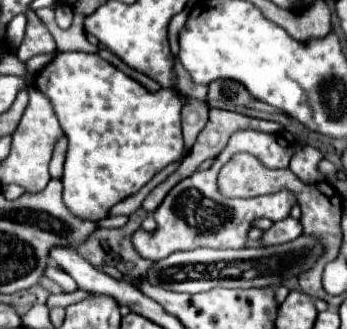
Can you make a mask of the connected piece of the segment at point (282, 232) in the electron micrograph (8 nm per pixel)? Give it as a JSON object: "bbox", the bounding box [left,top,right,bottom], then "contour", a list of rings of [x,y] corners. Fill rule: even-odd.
{"bbox":[260,216,302,246],"contour":[[[286,216],[284,220],[274,222],[260,238],[262,246],[278,246],[280,242],[288,242],[288,240],[296,240],[302,234],[302,226],[298,220]]]}

